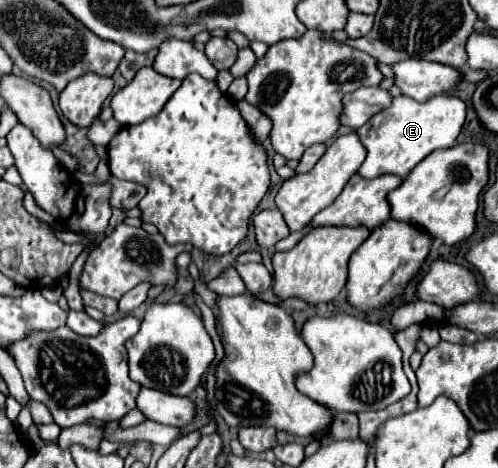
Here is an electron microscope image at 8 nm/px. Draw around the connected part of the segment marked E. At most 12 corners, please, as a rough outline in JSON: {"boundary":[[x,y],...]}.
{"boundary":[[409,96],[357,130],[367,158],[361,178],[405,178],[451,148],[465,102]]}

